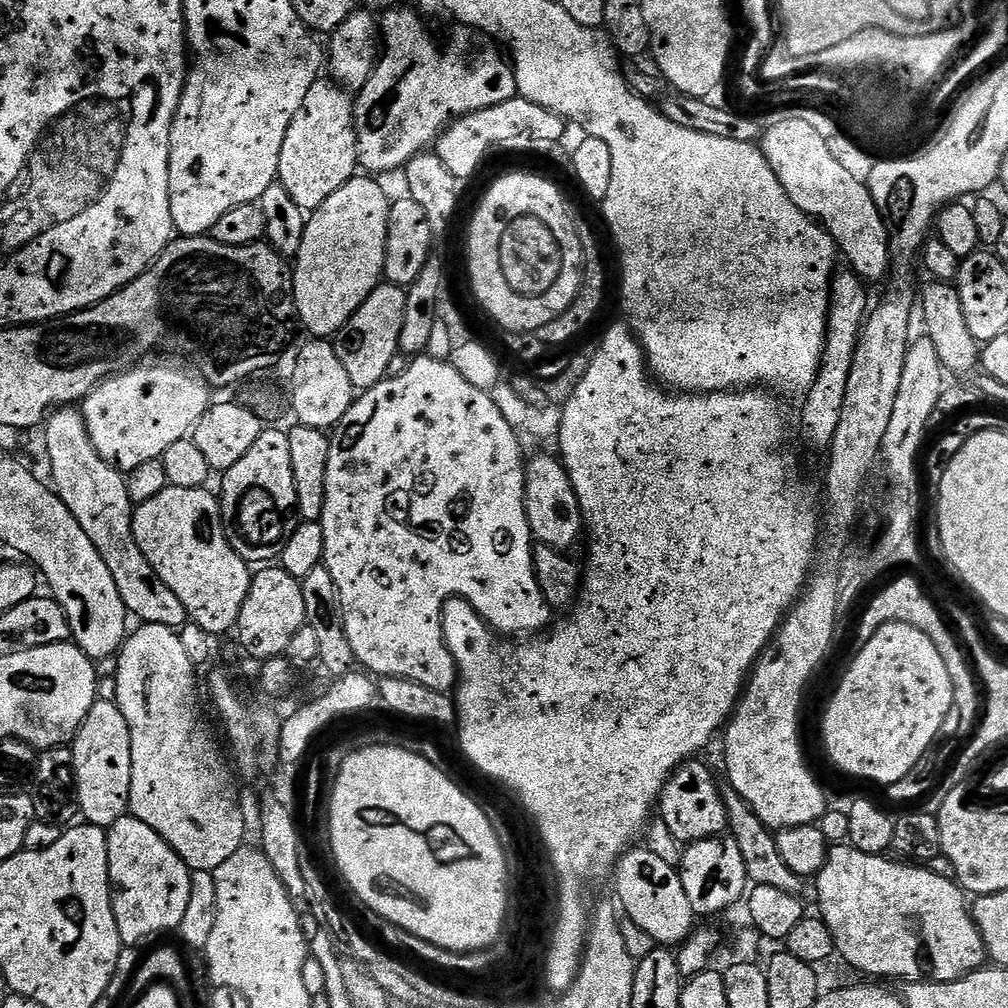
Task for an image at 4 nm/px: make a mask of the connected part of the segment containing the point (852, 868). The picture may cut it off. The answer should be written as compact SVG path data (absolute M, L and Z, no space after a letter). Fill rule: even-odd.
M840 842L828 849L828 860L822 866L819 876L815 877L816 896L820 899L819 919L824 921L824 925L830 930L830 934L836 943L836 952L846 963L852 968L857 968L860 972L869 972L869 977L880 978L876 976L893 976L899 982L911 982L914 980L933 980L934 982L950 982L957 980L963 976L967 976L970 972L975 972L977 968L985 963L986 953L984 950L984 939L978 930L978 926L972 920L969 901L966 899L966 893L960 887L956 880L947 880L946 878L938 878L938 874L934 874L926 866L913 866L908 862L900 862L904 864L895 864L894 861L888 860L887 855L871 856L865 852L860 852L857 848L853 848L851 843Z

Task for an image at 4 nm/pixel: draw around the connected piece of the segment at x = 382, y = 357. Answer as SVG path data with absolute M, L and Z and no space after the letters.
M381 282L358 306L358 310L345 322L334 337L336 353L350 377L353 389L367 390L373 388L380 380L389 375L388 367L392 359L400 352L400 335L402 334L402 314L406 314L407 291L396 284Z

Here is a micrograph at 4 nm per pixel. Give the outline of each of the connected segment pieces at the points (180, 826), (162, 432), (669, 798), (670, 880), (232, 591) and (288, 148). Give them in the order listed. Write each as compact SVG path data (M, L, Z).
M141 623L139 627L136 633L133 631L127 637L116 660L120 661L116 664L114 703L122 710L126 726L130 726L128 810L146 822L150 830L157 832L184 859L189 870L212 873L226 862L226 858L230 858L230 854L246 844L244 808L240 805L240 792L236 789L237 777L225 749L222 744L220 749L211 726L200 713L200 692L196 689L198 668L186 655L179 631L157 624Z
M141 362L135 368L129 368L127 372L117 372L115 376L108 377L101 384L97 384L94 391L82 401L86 430L90 434L94 450L107 464L113 464L125 474L142 466L142 462L163 458L167 448L174 446L174 442L189 439L202 414L206 414L210 407L209 385L199 375L191 371L188 373L176 364L148 363L152 362Z
M700 758L685 760L660 791L658 818L669 827L670 834L674 834L682 846L723 836L728 832L728 815L721 785L716 785L715 774L702 761Z
M636 846L616 861L615 876L615 899L623 915L642 926L642 930L646 930L646 934L650 934L650 938L655 940L657 945L679 946L692 935L694 917L690 902L686 899L686 890L682 890L682 878L677 868L662 862L662 858L652 854L647 847Z
M167 487L158 494L154 494L154 498L150 498L146 502L136 504L132 514L132 529L134 530L134 538L138 542L138 546L142 550L142 554L146 554L146 558L150 562L150 566L154 566L154 570L158 574L158 578L162 578L162 582L166 582L166 586L170 586L170 590L174 590L174 594L178 598L178 602L182 602L182 606L186 606L188 618L191 623L197 624L202 630L208 632L212 638L217 638L223 632L231 633L235 629L238 622L238 614L242 612L242 602L246 600L246 594L252 585L254 575L253 569L248 561L242 559L240 555L230 546L230 542L224 533L224 515L220 509L220 502L215 491L208 492L207 487L202 488L174 488Z
M324 78L317 79L314 86L306 94L298 114L294 114L294 122L290 130L286 130L286 142L282 142L282 154L278 162L280 171L278 182L286 186L286 194L298 202L298 206L304 209L305 213L311 214L334 194L346 182L350 182L358 172L358 161L356 158L356 105L353 97L339 83L327 84Z

